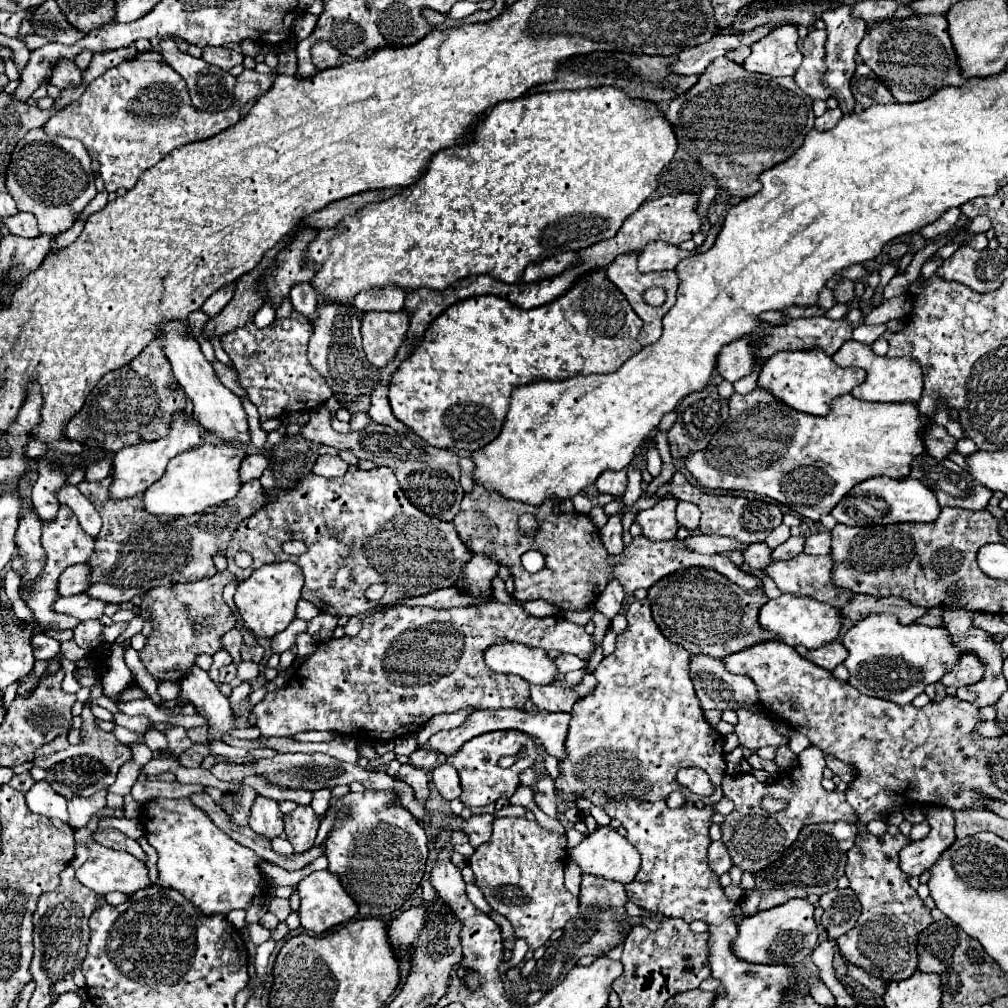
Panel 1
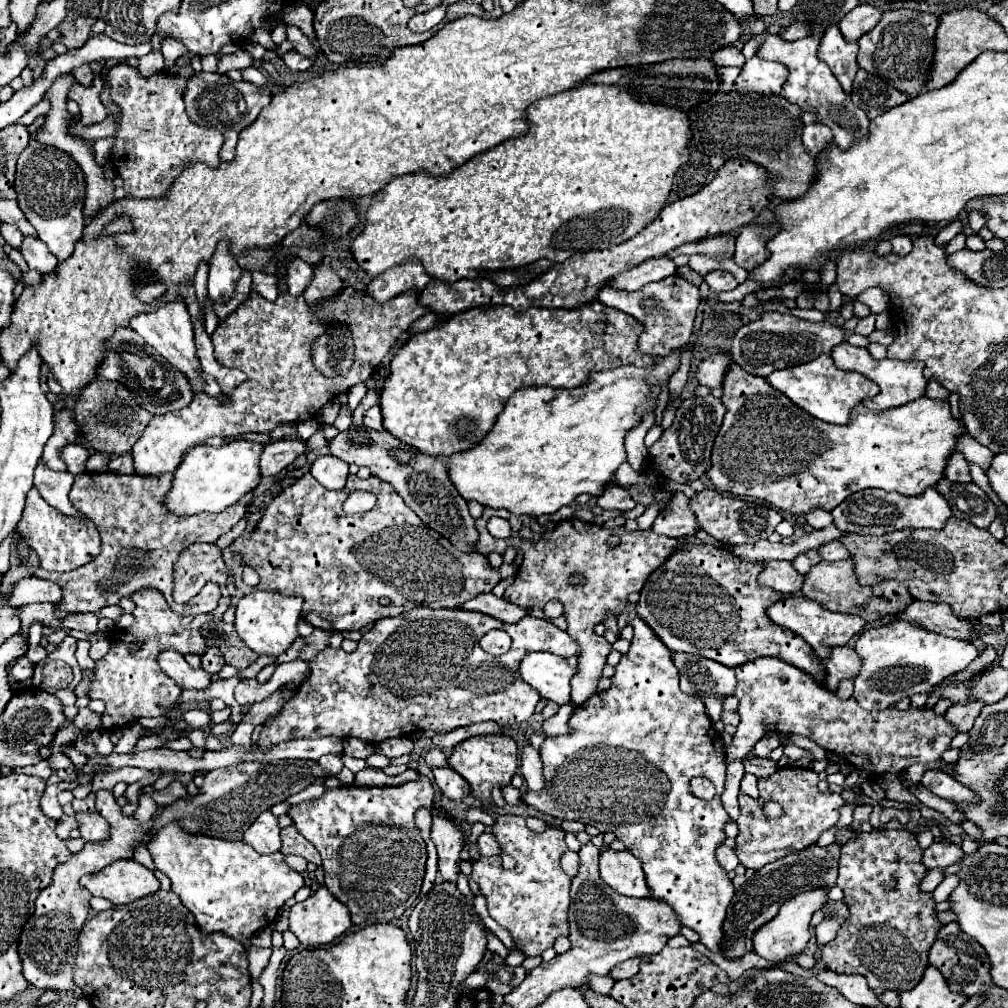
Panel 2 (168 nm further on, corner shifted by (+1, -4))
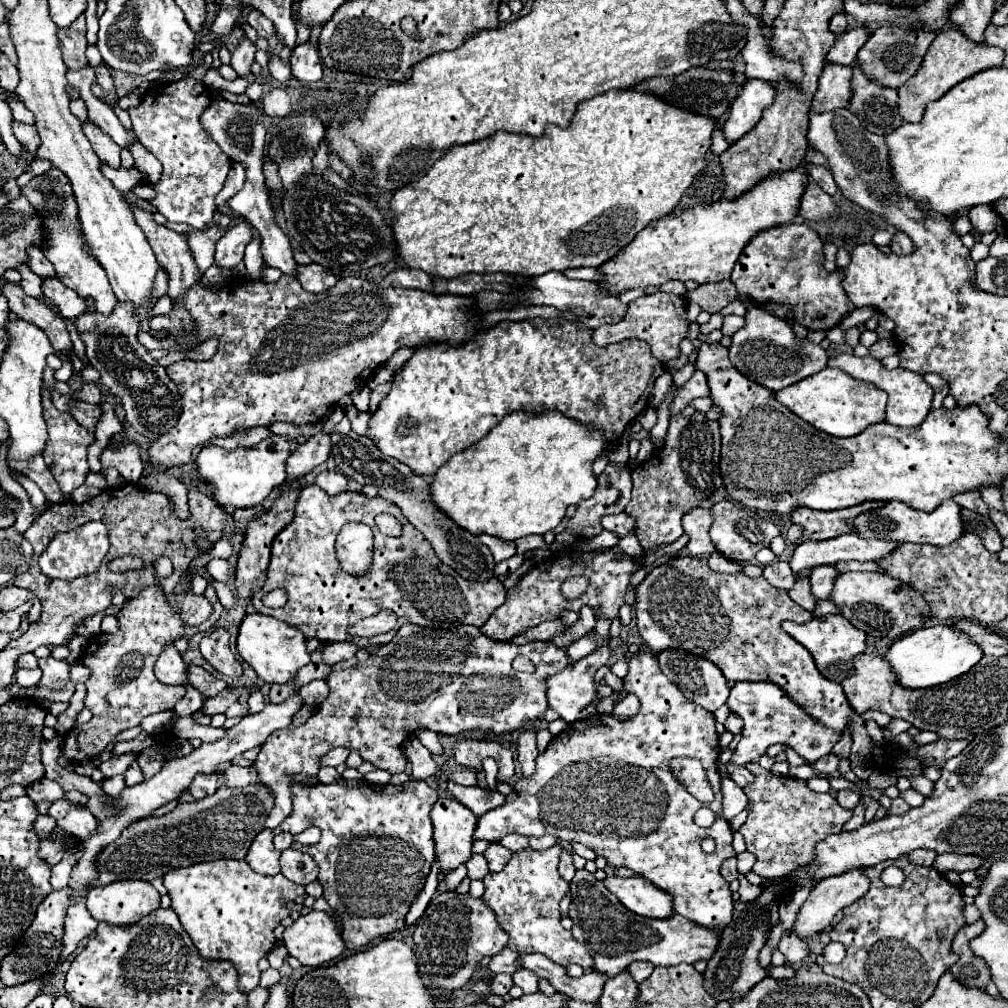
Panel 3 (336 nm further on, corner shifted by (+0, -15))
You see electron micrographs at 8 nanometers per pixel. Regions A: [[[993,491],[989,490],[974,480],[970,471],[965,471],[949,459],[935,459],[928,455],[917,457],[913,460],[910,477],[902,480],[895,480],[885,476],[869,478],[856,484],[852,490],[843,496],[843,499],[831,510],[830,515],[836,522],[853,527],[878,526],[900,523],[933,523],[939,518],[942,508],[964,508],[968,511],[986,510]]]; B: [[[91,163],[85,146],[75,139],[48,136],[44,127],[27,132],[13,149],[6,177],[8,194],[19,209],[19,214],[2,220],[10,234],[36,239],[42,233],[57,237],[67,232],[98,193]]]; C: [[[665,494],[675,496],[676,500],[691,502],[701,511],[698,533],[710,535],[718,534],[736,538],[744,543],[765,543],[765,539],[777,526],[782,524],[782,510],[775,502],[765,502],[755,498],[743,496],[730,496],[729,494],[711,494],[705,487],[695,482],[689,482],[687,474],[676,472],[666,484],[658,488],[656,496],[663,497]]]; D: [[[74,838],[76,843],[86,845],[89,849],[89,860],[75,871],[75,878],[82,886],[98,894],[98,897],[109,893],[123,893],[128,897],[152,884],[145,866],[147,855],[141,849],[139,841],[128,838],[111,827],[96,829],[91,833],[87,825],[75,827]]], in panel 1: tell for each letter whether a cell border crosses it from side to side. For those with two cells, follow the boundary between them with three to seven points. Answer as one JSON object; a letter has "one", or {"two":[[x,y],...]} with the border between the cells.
{"A":{"two":[[910,477],[915,477],[928,487],[942,507]]},"B":{"two":[[19,211],[28,211],[36,220],[41,233]]},"C":"one","D":{"two":[[92,833],[91,837],[97,843],[130,853],[144,863]]}}

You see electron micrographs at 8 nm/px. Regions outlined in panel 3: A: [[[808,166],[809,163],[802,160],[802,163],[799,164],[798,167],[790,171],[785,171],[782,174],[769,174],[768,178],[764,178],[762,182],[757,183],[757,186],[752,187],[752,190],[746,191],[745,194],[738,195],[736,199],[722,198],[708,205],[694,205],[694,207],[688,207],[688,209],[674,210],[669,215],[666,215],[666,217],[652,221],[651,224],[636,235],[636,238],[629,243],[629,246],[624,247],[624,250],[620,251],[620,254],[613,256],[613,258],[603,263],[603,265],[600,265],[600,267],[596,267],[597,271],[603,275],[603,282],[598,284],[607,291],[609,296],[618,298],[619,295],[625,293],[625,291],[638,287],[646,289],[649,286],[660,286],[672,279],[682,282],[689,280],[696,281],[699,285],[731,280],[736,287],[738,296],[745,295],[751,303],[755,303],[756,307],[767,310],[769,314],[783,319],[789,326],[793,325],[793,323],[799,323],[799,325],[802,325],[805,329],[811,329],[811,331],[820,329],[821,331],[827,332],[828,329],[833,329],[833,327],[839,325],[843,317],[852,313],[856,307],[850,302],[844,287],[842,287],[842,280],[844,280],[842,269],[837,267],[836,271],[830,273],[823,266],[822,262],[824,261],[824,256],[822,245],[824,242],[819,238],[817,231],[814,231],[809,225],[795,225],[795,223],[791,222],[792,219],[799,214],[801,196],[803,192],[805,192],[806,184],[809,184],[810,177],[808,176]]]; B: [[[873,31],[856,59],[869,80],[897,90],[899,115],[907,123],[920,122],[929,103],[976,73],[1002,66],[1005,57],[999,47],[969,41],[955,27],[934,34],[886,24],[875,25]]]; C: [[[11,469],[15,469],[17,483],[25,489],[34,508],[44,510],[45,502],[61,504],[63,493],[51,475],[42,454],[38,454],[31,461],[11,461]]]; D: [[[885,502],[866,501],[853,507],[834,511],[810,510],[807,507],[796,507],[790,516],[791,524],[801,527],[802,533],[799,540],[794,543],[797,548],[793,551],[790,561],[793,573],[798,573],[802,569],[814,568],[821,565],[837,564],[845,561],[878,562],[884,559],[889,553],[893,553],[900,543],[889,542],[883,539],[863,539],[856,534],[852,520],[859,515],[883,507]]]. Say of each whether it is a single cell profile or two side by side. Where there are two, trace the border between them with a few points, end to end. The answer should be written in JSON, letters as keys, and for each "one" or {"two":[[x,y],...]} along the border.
{"A":{"two":[[790,222],[759,232],[740,252],[729,275],[730,279]]},"B":{"two":[[936,34],[914,73],[895,89]]},"C":{"two":[[21,474],[30,478],[48,501]]},"D":{"two":[[855,533],[838,534],[833,538],[805,541],[797,546]]}}

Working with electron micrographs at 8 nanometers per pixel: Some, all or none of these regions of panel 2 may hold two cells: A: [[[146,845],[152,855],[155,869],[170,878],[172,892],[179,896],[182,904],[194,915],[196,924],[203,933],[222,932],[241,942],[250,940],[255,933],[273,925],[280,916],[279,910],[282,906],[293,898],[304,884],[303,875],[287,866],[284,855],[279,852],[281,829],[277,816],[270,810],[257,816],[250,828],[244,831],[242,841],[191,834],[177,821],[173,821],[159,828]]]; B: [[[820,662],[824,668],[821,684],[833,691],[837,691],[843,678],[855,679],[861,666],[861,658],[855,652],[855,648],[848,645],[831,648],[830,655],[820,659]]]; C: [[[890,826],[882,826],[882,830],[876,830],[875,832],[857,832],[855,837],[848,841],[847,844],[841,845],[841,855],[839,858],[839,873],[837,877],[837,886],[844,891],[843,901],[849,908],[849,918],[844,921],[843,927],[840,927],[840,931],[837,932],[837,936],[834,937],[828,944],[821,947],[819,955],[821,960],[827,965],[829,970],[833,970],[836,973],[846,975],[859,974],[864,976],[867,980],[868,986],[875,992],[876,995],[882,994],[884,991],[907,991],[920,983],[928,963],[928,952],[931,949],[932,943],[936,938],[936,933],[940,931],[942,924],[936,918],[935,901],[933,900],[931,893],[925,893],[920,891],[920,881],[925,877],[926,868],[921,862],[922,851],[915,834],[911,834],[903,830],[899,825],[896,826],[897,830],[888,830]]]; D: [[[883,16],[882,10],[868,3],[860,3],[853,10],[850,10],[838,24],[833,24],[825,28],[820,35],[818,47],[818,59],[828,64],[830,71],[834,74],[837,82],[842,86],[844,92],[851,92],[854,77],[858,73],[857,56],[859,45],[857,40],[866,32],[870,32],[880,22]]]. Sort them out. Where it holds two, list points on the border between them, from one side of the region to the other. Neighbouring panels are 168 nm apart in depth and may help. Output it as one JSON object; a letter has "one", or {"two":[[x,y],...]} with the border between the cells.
{"A":{"two":[[242,841],[249,843],[260,853],[278,852]]},"B":"one","C":"one","D":{"two":[[836,25],[847,39],[856,41]]}}

